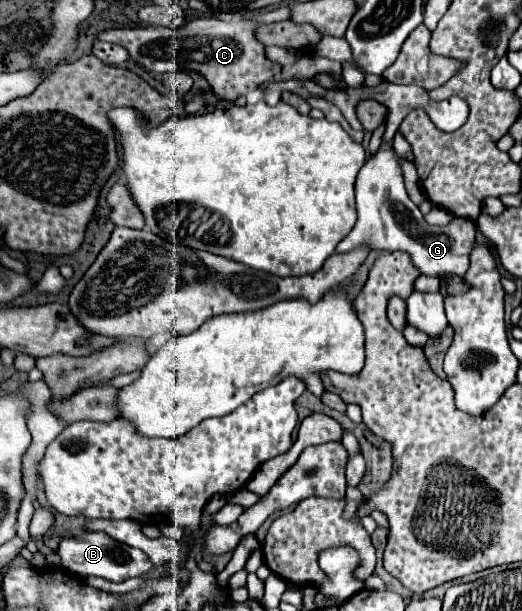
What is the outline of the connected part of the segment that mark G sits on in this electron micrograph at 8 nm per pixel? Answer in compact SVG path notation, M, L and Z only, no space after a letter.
M383 142L379 146L379 150L369 156L369 160L363 164L363 168L357 174L357 182L355 182L355 196L357 196L357 212L359 212L359 220L355 224L355 228L347 234L347 238L343 238L339 242L339 252L351 252L355 248L367 246L369 250L387 250L387 252L407 252L413 266L425 274L425 276L439 276L443 272L449 274L457 274L463 276L467 272L467 256L471 246L475 244L475 224L467 222L463 218L453 218L453 222L449 226L431 226L425 222L425 216L421 214L421 210L417 208L417 204L413 204L407 196L405 190L405 182L403 182L403 170L399 164L399 158L393 152L393 142Z

